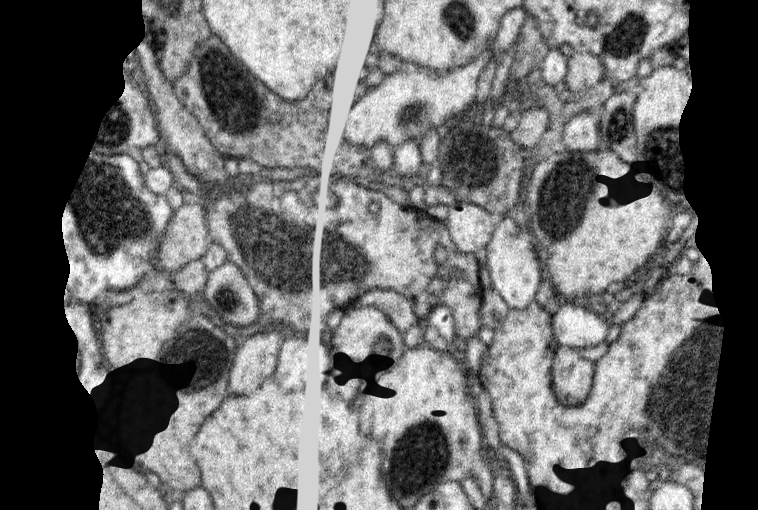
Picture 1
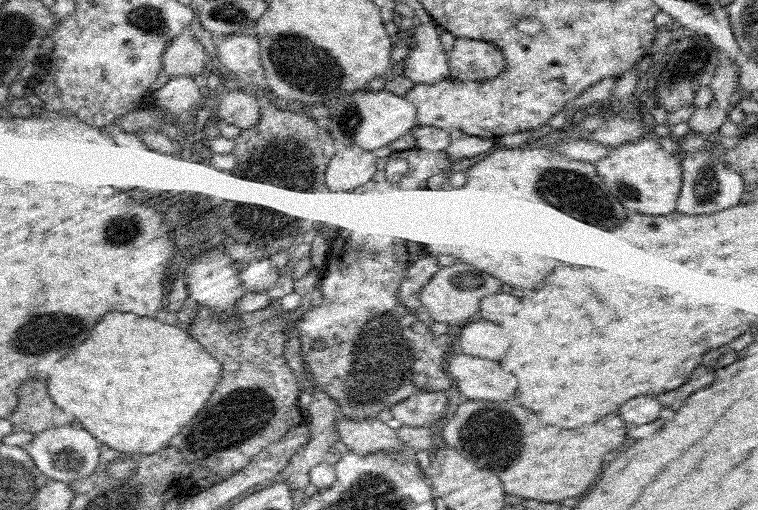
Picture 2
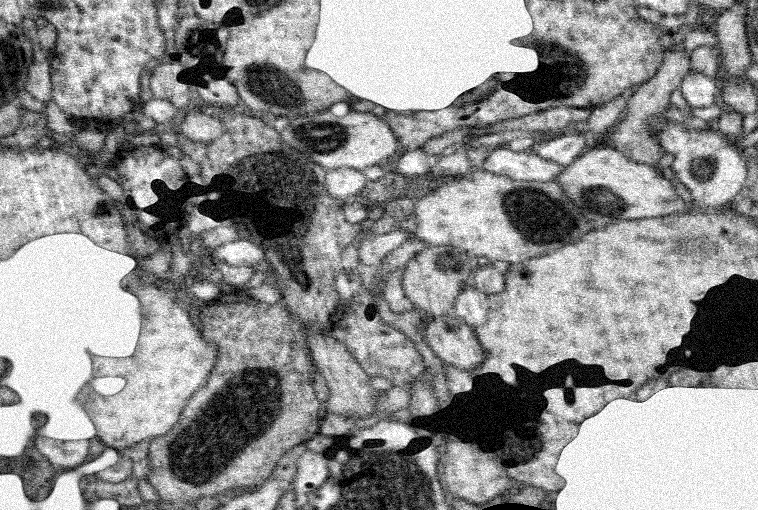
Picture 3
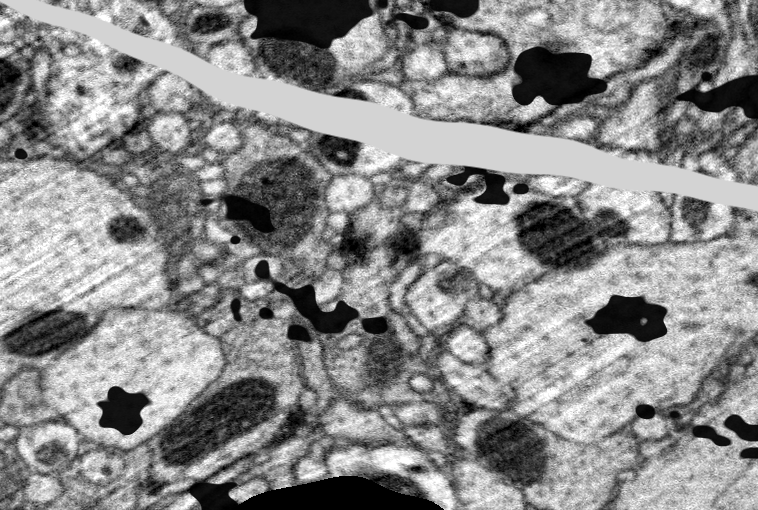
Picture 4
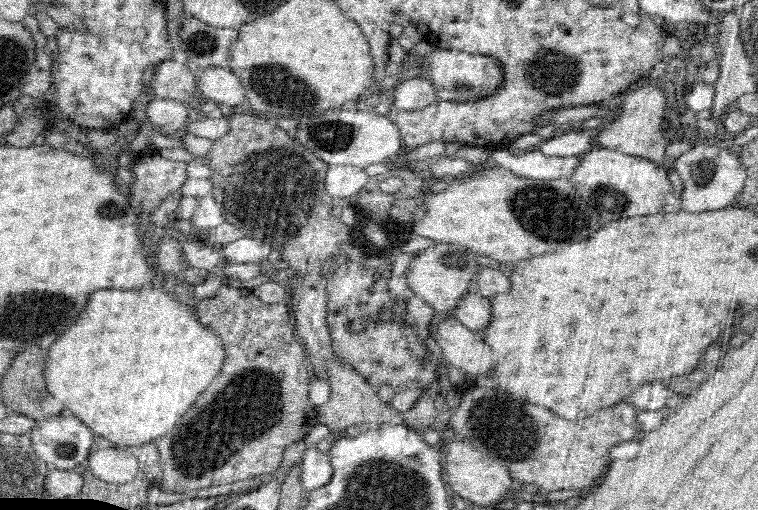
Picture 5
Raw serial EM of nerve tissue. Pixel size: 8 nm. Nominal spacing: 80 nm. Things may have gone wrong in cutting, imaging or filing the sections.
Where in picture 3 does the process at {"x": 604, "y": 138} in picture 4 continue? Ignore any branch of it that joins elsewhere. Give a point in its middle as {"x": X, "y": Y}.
{"x": 632, "y": 137}

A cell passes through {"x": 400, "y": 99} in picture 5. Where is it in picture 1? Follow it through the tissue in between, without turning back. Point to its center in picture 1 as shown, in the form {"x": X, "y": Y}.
{"x": 573, "y": 326}

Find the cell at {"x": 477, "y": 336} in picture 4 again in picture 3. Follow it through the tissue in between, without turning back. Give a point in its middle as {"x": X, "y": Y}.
{"x": 470, "y": 306}

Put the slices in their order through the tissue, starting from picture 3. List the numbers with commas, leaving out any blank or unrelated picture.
3, 5, 4, 2, 1

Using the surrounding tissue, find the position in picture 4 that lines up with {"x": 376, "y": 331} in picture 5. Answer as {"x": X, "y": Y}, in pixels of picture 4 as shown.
{"x": 370, "y": 351}

